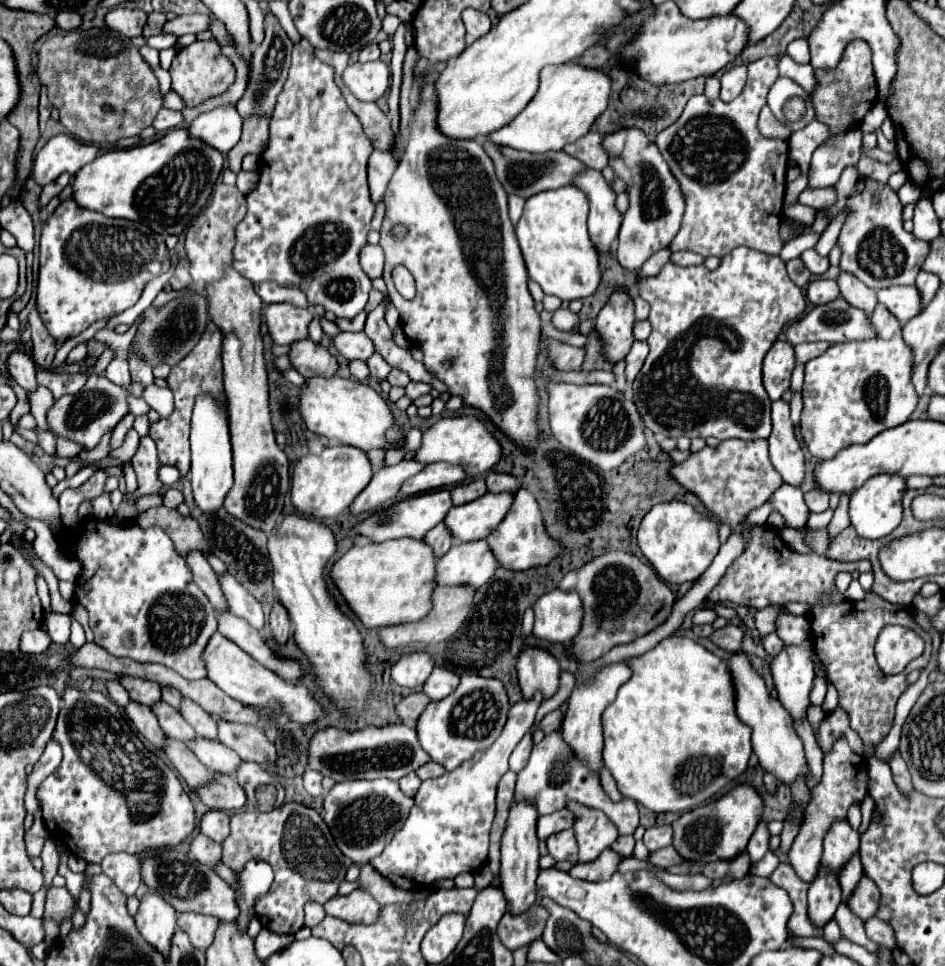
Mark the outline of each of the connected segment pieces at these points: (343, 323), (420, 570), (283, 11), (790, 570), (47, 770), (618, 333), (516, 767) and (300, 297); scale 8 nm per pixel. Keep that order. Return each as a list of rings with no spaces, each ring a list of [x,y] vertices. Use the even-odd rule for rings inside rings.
[[[366,311],[358,313],[354,319],[338,319],[336,325],[342,331],[362,331],[364,329],[364,321],[366,321]]]
[[[398,539],[398,541],[384,541],[378,545],[354,545],[346,551],[330,569],[330,577],[338,587],[340,595],[344,597],[346,605],[352,613],[360,619],[366,629],[380,629],[386,625],[402,625],[422,619],[430,611],[430,595],[434,591],[434,565],[436,557],[432,549],[418,541],[418,539]]]
[[[286,1],[269,2],[271,12],[278,18],[282,28],[286,31],[288,37],[290,37],[290,40],[293,43],[297,43],[300,41],[301,36],[294,25],[287,4]]]
[[[766,525],[752,527],[748,547],[742,557],[738,557],[722,581],[712,589],[708,595],[708,601],[720,601],[720,603],[738,603],[754,609],[762,609],[770,603],[784,605],[788,601],[802,601],[802,603],[814,603],[822,597],[822,593],[828,593],[828,597],[836,603],[840,601],[840,593],[834,589],[834,577],[838,571],[858,571],[859,573],[872,571],[872,566],[867,559],[859,561],[832,561],[822,555],[810,553],[800,555],[794,553],[790,547],[784,547],[778,531],[770,531]]]
[[[50,741],[44,749],[44,755],[40,757],[40,761],[34,765],[34,771],[26,777],[26,799],[24,799],[24,805],[26,805],[26,811],[28,813],[36,813],[38,809],[38,799],[36,799],[36,791],[40,787],[40,783],[60,765],[62,761],[62,749],[56,741]]]
[[[624,287],[616,289],[596,317],[596,331],[606,343],[606,359],[616,363],[624,359],[634,343],[634,301]]]
[[[526,733],[526,735],[522,737],[522,741],[516,745],[516,749],[512,751],[512,755],[510,755],[510,769],[518,773],[518,771],[528,763],[530,751],[532,751],[532,735]]]
[[[266,281],[266,283],[256,283],[254,289],[266,305],[270,305],[270,303],[292,303],[296,307],[308,307],[306,295],[302,291],[298,291],[296,287],[280,287],[274,281]]]

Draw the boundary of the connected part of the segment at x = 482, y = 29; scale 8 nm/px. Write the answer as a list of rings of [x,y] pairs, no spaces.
[[[464,9],[462,11],[462,21],[464,21],[466,33],[472,35],[474,39],[484,37],[492,27],[490,17],[484,11],[476,11],[476,9]]]

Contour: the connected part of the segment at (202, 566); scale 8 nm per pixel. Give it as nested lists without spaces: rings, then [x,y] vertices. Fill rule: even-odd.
[[[192,551],[190,555],[186,555],[186,561],[188,561],[188,565],[194,573],[194,581],[206,593],[206,597],[210,599],[214,609],[216,611],[226,611],[228,609],[226,607],[226,597],[222,595],[222,587],[218,587],[218,575],[210,567],[210,563],[204,559],[204,555],[200,555],[198,551]]]

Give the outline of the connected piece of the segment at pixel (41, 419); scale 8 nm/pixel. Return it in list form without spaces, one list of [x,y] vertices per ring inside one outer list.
[[[38,387],[28,397],[30,397],[30,405],[32,405],[32,415],[38,421],[38,429],[40,431],[50,431],[50,427],[46,427],[46,411],[50,409],[50,405],[54,405],[52,393],[46,387]]]

